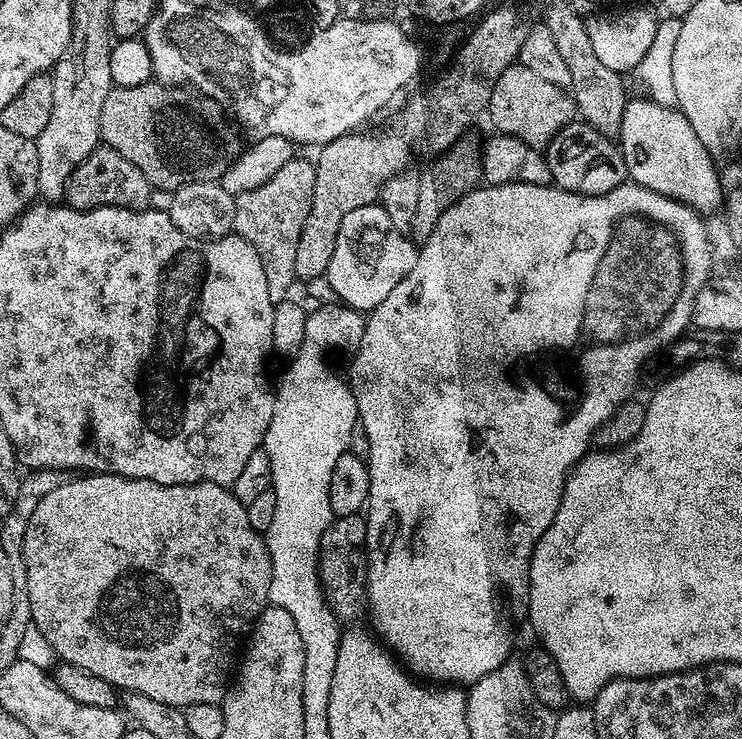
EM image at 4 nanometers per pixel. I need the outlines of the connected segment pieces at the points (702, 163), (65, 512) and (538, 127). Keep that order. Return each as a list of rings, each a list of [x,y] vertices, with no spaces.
[[[647,98],[629,99],[625,113],[622,114],[618,147],[624,155],[631,183],[641,184],[643,188],[679,200],[701,214],[709,214],[715,208],[717,211],[723,205],[726,192],[720,189],[720,176],[716,173],[717,161],[702,146],[702,142],[698,142],[694,126],[690,126],[679,108],[655,104]]]
[[[80,474],[77,480],[65,479],[57,489],[51,490],[41,501],[37,502],[37,509],[34,510],[33,517],[26,527],[24,560],[26,564],[27,589],[30,592],[30,614],[35,631],[40,631],[40,636],[65,660],[68,664],[73,664],[76,668],[81,668],[84,672],[89,672],[93,676],[93,681],[103,682],[117,690],[124,692],[137,692],[146,694],[146,698],[154,698],[154,702],[162,702],[170,705],[171,708],[187,710],[195,704],[220,704],[224,697],[228,695],[230,681],[234,676],[234,665],[238,660],[238,653],[242,648],[242,641],[249,635],[250,629],[256,624],[260,613],[270,604],[268,595],[270,594],[270,578],[272,577],[272,559],[268,553],[268,545],[265,537],[261,533],[255,532],[250,526],[248,509],[244,503],[225,485],[214,482],[198,482],[197,484],[175,484],[166,486],[165,484],[155,484],[149,480],[132,480],[129,476],[113,476],[111,474]]]
[[[518,62],[511,64],[502,78],[498,78],[486,109],[487,119],[492,119],[497,133],[513,136],[539,149],[548,145],[558,130],[573,123],[576,115],[576,103],[565,89],[554,86],[554,82],[545,82],[534,70]]]

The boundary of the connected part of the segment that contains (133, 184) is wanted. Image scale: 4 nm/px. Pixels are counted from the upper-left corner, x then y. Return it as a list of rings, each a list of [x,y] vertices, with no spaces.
[[[98,146],[76,167],[68,183],[66,193],[67,207],[80,212],[89,212],[95,208],[126,208],[130,212],[143,212],[149,207],[154,189],[151,182],[130,162],[122,158],[118,150],[107,146]]]

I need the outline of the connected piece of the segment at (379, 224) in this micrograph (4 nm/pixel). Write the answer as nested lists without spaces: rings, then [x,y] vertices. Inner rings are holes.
[[[353,214],[343,220],[326,273],[336,300],[361,314],[367,314],[386,302],[386,298],[390,298],[390,290],[402,282],[414,263],[413,241],[397,230],[389,216],[364,215],[368,214]]]

